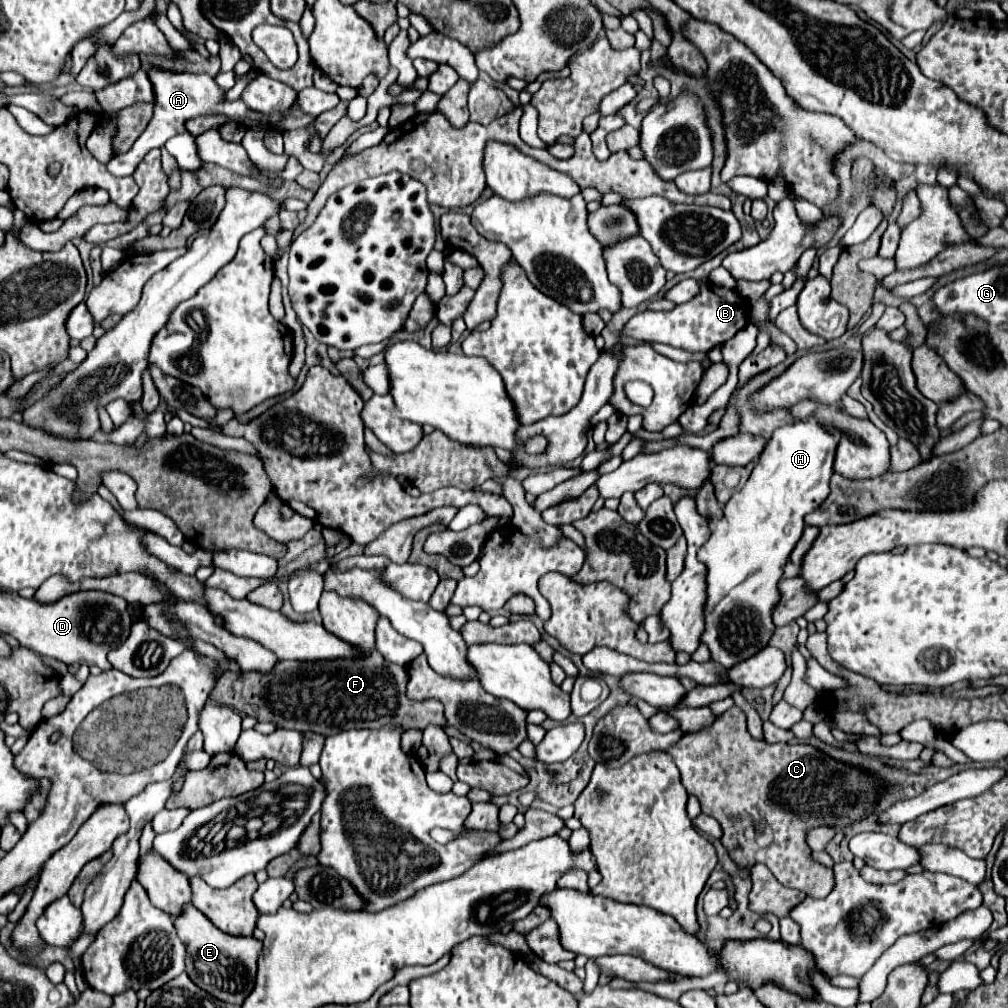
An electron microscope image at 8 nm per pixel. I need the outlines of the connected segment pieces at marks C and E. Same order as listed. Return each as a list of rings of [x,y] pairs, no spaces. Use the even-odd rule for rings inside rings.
[[[738,707],[716,717],[712,727],[682,735],[668,753],[680,769],[686,791],[698,797],[702,813],[720,823],[720,841],[728,849],[730,859],[748,871],[756,863],[766,863],[782,885],[800,889],[808,897],[826,897],[834,887],[832,869],[814,861],[812,849],[808,849],[808,829],[816,825],[842,829],[866,819],[876,813],[878,801],[888,791],[888,785],[874,773],[842,763],[814,745],[770,745],[754,739],[746,729],[746,715]],[[754,825],[764,825],[772,831],[768,845],[748,839],[746,831]]]
[[[186,905],[184,913],[174,919],[174,927],[188,949],[186,973],[190,975],[190,979],[216,999],[242,1005],[242,1001],[254,989],[256,959],[260,955],[262,941],[258,941],[256,937],[234,937],[220,931],[204,913],[200,913],[192,905]]]

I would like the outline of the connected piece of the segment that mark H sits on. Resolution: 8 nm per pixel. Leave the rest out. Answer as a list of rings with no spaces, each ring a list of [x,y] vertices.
[[[800,419],[792,425],[784,425],[772,433],[768,445],[760,453],[754,471],[750,473],[746,485],[740,493],[724,507],[724,517],[712,525],[712,535],[708,543],[698,551],[698,559],[708,567],[708,599],[706,599],[706,631],[700,637],[708,645],[712,659],[722,663],[726,669],[742,659],[748,659],[760,651],[772,637],[772,607],[778,603],[778,579],[782,577],[782,565],[788,553],[794,549],[796,541],[804,529],[804,517],[812,513],[828,497],[832,463],[836,453],[838,437],[834,437],[816,419]]]

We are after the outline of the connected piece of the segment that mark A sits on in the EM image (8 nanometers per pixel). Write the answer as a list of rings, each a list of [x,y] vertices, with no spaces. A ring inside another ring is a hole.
[[[150,69],[148,73],[152,85],[154,85],[154,95],[156,95],[156,103],[154,103],[154,117],[150,119],[148,127],[144,129],[144,133],[134,141],[134,145],[122,153],[122,155],[114,155],[110,159],[110,163],[106,165],[108,171],[116,177],[128,177],[134,173],[136,165],[142,161],[142,157],[154,149],[154,147],[162,147],[170,137],[174,137],[176,133],[184,133],[186,129],[186,121],[198,117],[198,115],[224,115],[228,121],[232,123],[240,123],[244,119],[250,121],[258,121],[264,129],[278,129],[282,119],[286,117],[286,113],[256,113],[252,109],[248,109],[248,105],[244,105],[242,97],[230,101],[226,99],[226,91],[216,83],[214,77],[210,75],[192,75],[192,73],[170,73],[170,71],[160,71],[160,69]]]

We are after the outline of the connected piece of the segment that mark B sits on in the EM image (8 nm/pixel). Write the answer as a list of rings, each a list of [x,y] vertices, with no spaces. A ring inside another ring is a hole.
[[[702,281],[702,291],[688,303],[676,305],[672,311],[644,311],[636,313],[618,333],[618,337],[632,337],[638,341],[658,341],[684,351],[706,353],[714,345],[722,345],[734,337],[748,323],[748,301],[736,291],[716,287],[710,281]]]

